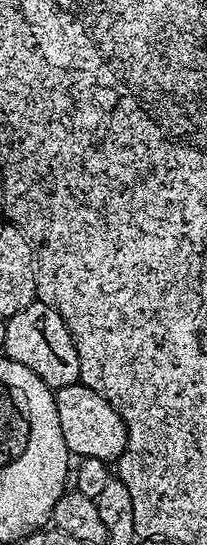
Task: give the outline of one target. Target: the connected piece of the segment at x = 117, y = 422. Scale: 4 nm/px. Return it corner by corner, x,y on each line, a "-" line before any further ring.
81,384
60,388
54,399
60,412
64,444
70,449
71,455
104,460
107,464
117,463
118,457
126,451
126,422
118,409
108,400
104,400
104,396

